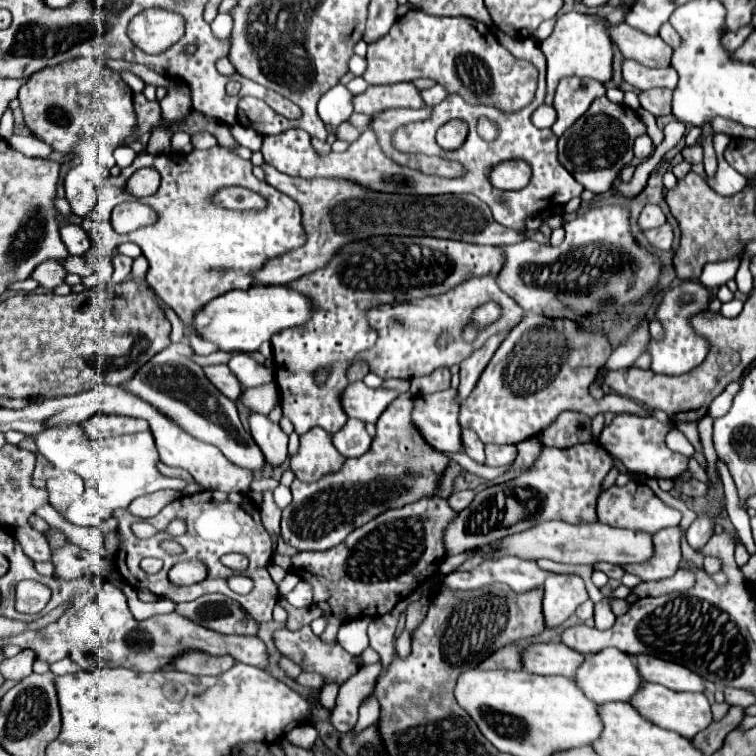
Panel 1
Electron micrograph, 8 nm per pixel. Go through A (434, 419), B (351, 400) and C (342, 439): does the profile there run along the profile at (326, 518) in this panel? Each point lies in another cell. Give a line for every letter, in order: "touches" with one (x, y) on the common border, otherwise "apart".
A: touches (419, 429)
B: touches (387, 407)
C: touches (363, 453)

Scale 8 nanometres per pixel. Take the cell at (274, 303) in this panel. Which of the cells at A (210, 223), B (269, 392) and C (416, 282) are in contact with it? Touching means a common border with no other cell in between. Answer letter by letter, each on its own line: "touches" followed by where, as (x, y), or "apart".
A: touches (219, 296)
B: apart
C: touches (312, 314)

